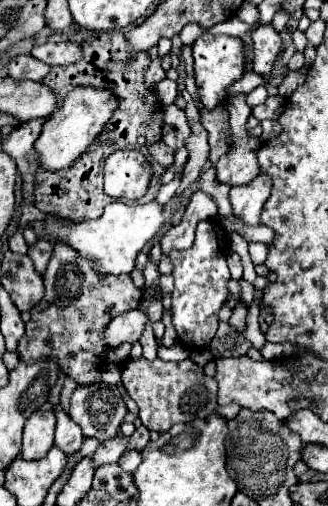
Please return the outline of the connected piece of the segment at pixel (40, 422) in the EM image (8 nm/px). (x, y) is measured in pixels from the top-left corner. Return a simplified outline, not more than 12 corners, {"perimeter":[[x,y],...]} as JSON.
{"perimeter":[[35,411],[23,429],[21,457],[43,459],[53,447],[55,415]]}

